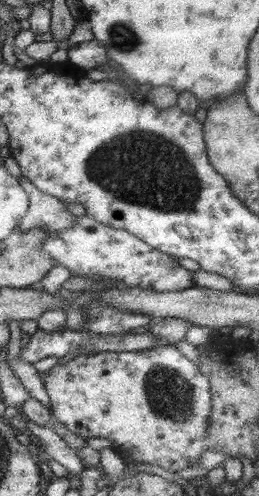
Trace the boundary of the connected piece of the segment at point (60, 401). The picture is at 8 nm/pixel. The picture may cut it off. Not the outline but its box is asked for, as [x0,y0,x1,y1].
[43,345,212,472]

